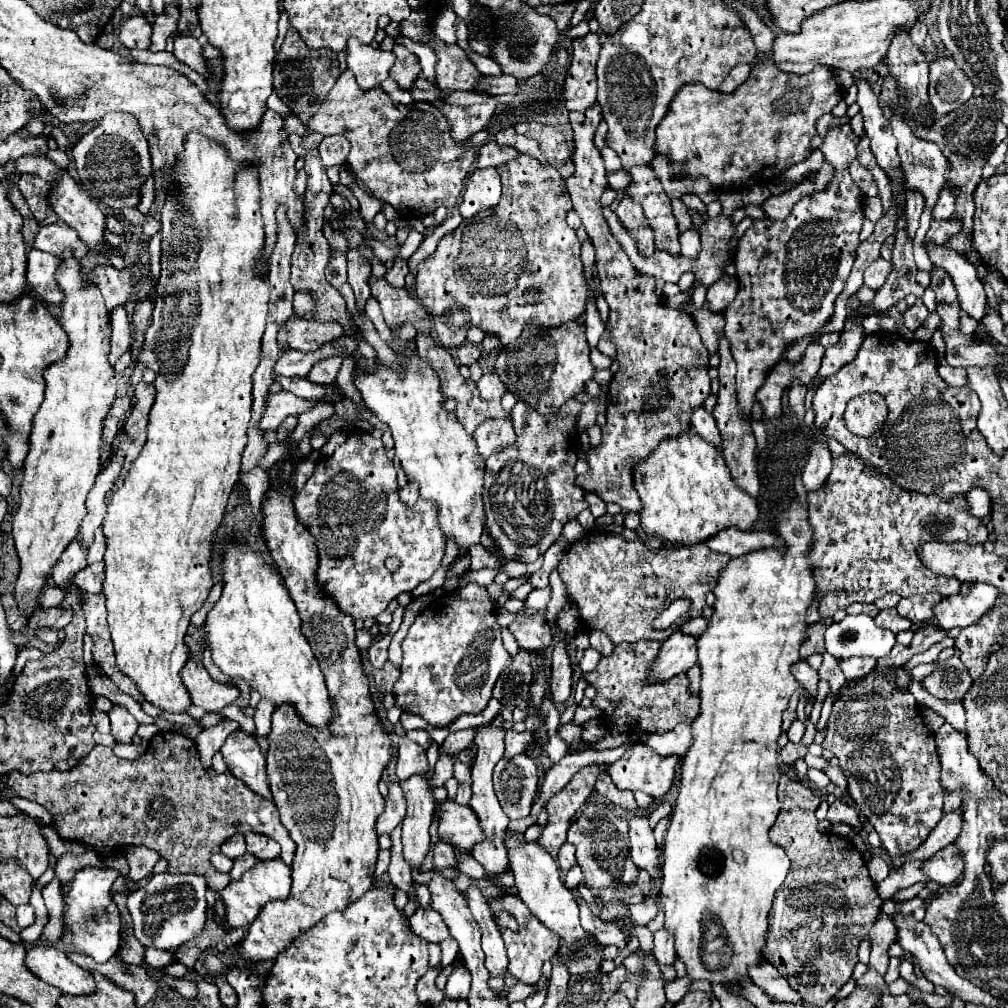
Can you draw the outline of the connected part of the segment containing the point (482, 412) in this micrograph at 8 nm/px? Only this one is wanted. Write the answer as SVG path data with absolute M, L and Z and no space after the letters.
M416 334L416 350L418 350L418 356L420 358L426 358L426 362L430 362L430 366L434 366L434 372L438 374L440 378L440 386L442 386L442 396L444 398L454 398L456 400L456 418L458 422L466 428L466 432L474 432L482 422L490 420L490 418L508 418L510 414L504 412L504 408L500 406L500 402L486 402L480 394L478 394L478 388L476 388L476 382L468 380L468 378L462 378L458 372L456 372L456 362L454 358L444 352L440 354L440 350L444 350L442 346L438 346L428 334Z

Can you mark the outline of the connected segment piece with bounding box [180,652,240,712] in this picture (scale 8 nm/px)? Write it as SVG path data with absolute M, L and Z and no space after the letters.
M190 652L190 660L186 662L186 666L180 672L180 678L182 678L184 686L188 688L192 702L196 706L204 708L206 712L218 712L218 710L234 704L234 700L240 696L240 690L236 686L214 682L210 678L210 674L206 672L206 668L202 666L202 660L198 662L192 656L192 652Z

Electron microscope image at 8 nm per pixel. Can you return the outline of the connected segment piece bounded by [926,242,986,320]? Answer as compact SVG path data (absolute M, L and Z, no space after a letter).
M928 242L926 250L932 264L950 274L962 310L968 312L972 318L982 320L986 312L986 294L982 282L976 276L976 268L962 254L954 254L954 250L950 250L946 244L938 246L934 242Z

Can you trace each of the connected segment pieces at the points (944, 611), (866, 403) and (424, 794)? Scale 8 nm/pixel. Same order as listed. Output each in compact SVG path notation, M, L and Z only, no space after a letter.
M976 584L966 596L954 594L942 598L942 602L934 606L934 616L942 628L966 628L992 610L996 598L998 588L990 584Z
M866 392L848 402L844 420L850 432L868 437L884 424L886 414L888 414L888 408L884 398L876 392Z
M430 772L424 776L408 778L400 782L406 802L408 814L402 822L402 844L404 844L404 860L414 868L422 870L426 854L430 852L430 824L436 808L436 800L432 796L428 784Z

